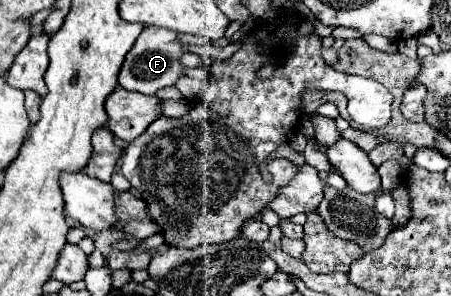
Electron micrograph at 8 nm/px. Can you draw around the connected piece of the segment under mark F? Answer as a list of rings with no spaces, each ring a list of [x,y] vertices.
[[[147,26],[143,28],[143,32],[139,34],[137,42],[133,44],[133,48],[129,50],[129,54],[125,56],[121,74],[119,74],[119,86],[131,92],[139,92],[139,94],[153,94],[159,88],[165,86],[175,86],[175,82],[183,76],[183,66],[179,62],[179,58],[185,54],[183,44],[179,42],[177,36],[171,38],[171,42],[161,42],[161,38],[153,38],[153,32],[147,34]]]

